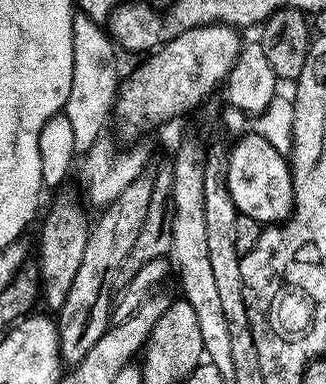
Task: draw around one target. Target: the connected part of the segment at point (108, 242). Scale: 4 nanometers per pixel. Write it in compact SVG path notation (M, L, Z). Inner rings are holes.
M140 178L132 182L132 186L107 204L98 221L90 224L88 246L84 246L84 258L80 261L80 271L72 282L72 290L68 290L68 298L64 298L64 306L57 309L58 349L62 355L63 365L73 366L81 362L100 342L106 329L112 324L112 292L110 287L114 279L119 279L124 258L128 258L128 250L140 235L140 226L144 226L144 217L148 214L148 202L152 202L153 179Z

